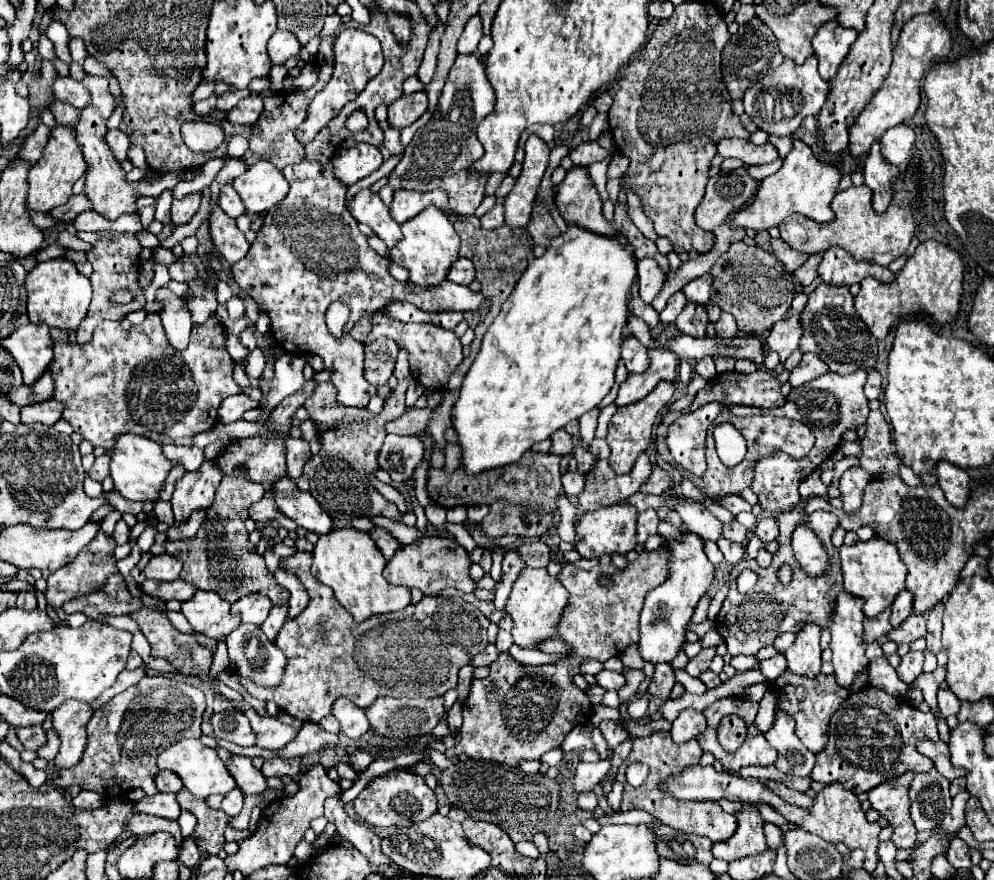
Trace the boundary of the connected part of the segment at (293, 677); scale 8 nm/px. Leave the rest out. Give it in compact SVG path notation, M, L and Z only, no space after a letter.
M296 552L294 556L282 558L278 566L286 566L286 570L294 572L294 576L306 586L310 594L308 608L292 620L286 620L278 638L276 646L286 654L288 666L286 674L282 678L282 686L274 690L260 690L258 686L250 686L250 682L242 682L242 686L260 700L274 702L282 712L302 720L302 722L320 722L322 718L332 714L332 704L338 698L348 698L358 708L368 708L376 698L390 696L390 698L414 698L424 696L426 698L426 686L432 686L434 696L442 696L448 690L456 688L458 682L458 670L472 662L472 658L482 652L488 644L486 630L488 630L488 618L472 604L452 598L452 596L440 596L430 598L424 596L416 606L406 606L400 612L384 614L368 618L366 622L354 622L342 606L338 606L338 600L334 598L334 592L328 586L322 586L312 574L310 574L310 562L312 552Z

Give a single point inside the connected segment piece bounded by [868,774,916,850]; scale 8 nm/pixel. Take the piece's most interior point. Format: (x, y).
(890, 800)

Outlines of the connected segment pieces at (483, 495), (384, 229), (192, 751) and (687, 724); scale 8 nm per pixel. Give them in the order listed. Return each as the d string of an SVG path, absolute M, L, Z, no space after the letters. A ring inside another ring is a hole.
M526 452L520 462L514 466L504 466L498 470L488 470L486 474L478 474L478 478L466 478L462 470L454 474L446 474L442 468L432 468L428 472L428 494L434 504L444 508L454 506L472 506L472 504L492 504L498 498L506 498L510 502L518 502L524 506L546 506L546 510L556 510L556 498L562 494L560 482L560 458L554 454L538 454Z
M360 190L356 198L350 202L350 210L352 210L352 216L358 222L368 224L374 230L374 234L384 240L388 248L394 248L400 242L402 238L400 226L390 216L390 208L384 206L378 194L372 194L370 190Z
M180 740L180 742L176 742L174 746L166 748L164 752L160 752L156 756L156 766L158 766L158 770L172 770L196 798L208 798L212 794L228 794L230 790L236 788L232 774L222 764L216 750L206 748L200 740Z
M690 708L690 710L682 710L678 714L678 718L672 722L670 736L676 744L684 744L684 742L696 738L698 734L702 734L702 730L706 730L704 714Z

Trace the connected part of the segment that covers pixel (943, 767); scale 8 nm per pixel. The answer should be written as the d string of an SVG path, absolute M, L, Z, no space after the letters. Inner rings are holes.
M922 740L922 742L918 742L918 752L924 754L924 756L928 756L928 758L934 762L934 768L936 768L946 780L950 780L950 782L952 782L954 778L966 774L962 768L952 766L952 762L950 762L950 750L948 750L948 746L946 746L942 740L938 740L938 742Z

